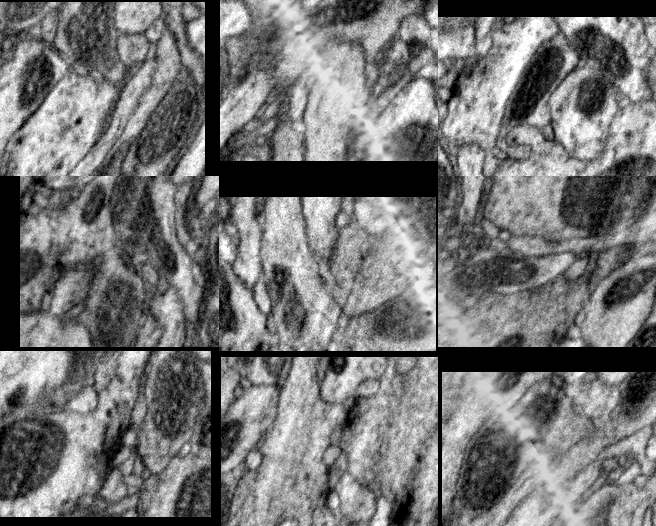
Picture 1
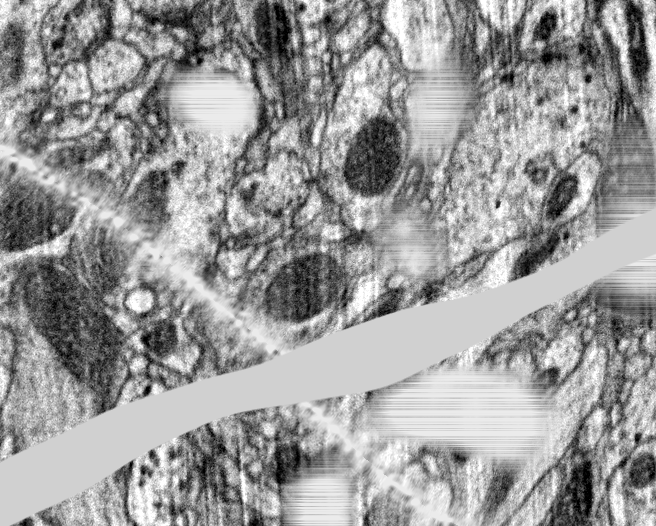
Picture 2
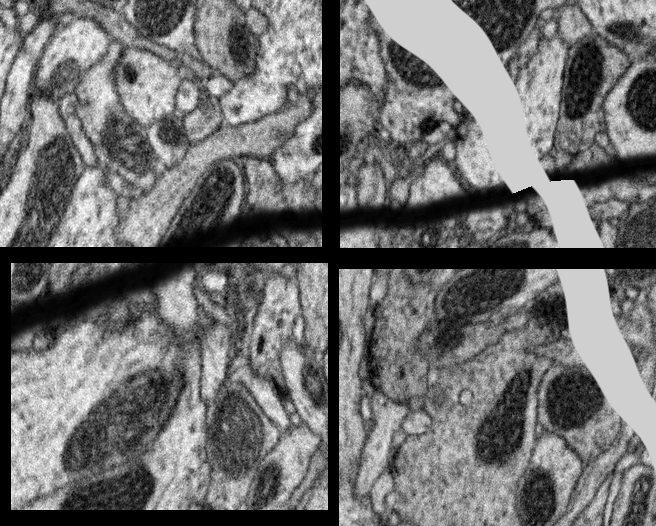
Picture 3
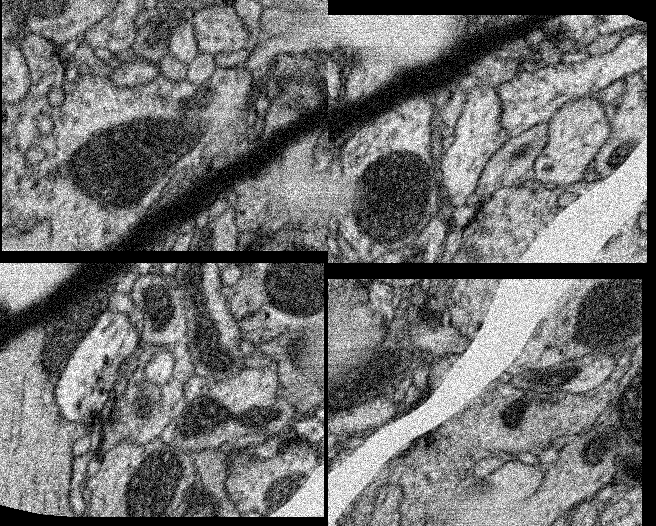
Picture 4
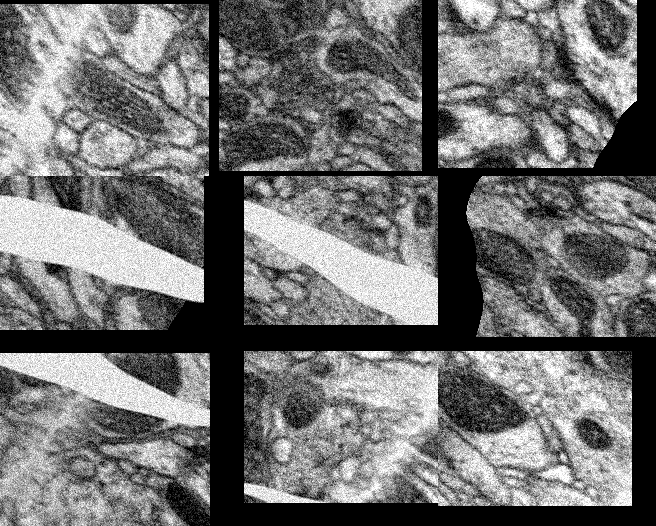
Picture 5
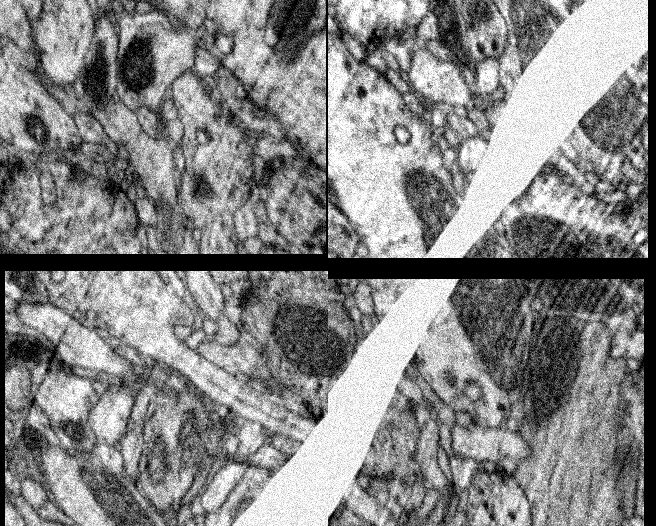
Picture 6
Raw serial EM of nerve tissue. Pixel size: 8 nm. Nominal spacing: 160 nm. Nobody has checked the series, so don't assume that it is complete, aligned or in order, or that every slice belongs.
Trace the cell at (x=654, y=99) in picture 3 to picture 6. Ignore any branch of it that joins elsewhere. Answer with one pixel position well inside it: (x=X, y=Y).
(x=63, y=37)

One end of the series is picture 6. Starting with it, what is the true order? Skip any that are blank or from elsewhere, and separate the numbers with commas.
6, 2, 4, 5, 1, 3

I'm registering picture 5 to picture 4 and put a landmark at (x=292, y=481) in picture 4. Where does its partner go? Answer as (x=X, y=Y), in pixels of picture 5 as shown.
(x=328, y=204)

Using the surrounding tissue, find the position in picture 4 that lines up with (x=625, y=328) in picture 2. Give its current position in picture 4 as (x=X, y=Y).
(x=591, y=480)

